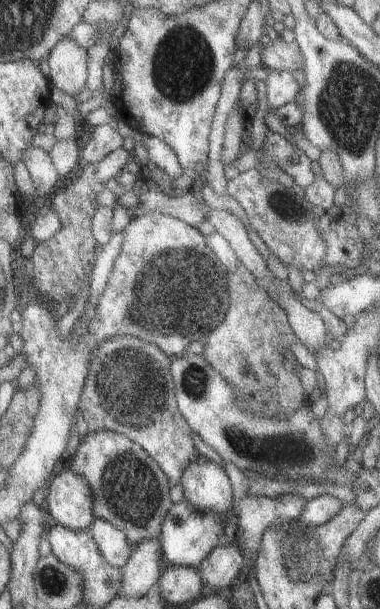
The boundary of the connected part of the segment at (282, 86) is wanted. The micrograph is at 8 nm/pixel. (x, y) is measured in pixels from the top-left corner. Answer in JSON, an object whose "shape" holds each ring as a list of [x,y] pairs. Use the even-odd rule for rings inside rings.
{"shape":[[[272,70],[265,84],[267,103],[275,108],[294,100],[301,90],[298,80],[290,70]]]}

